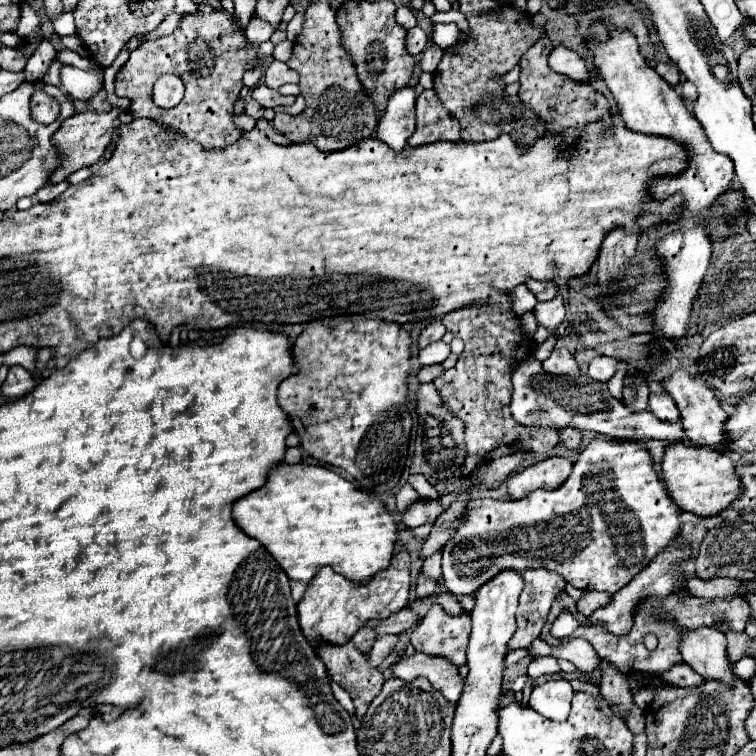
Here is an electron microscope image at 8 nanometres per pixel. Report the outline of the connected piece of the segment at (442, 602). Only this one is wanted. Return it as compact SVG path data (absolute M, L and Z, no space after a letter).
M441 592L441 594L435 598L435 604L439 604L449 616L461 616L461 614L465 614L459 598L455 598L455 596L449 594L449 592Z

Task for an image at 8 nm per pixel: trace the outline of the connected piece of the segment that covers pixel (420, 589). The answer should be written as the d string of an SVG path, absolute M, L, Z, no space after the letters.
M419 572L419 576L417 576L417 598L423 600L423 598L431 596L435 592L437 584L439 582L435 578L427 578L423 572Z

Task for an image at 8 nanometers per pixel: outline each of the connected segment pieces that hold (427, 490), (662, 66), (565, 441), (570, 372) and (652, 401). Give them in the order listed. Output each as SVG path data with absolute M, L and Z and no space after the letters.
M417 474L417 476L409 476L409 484L411 484L421 496L425 496L425 498L439 498L437 490L435 490L435 488L427 482L427 478L421 476L421 474Z
M659 62L657 66L655 66L655 70L671 84L671 86L675 86L675 84L679 84L679 80L681 80L681 72L679 72L679 68L675 66L675 64L671 64L671 62Z
M565 426L565 428L557 428L559 430L559 444L567 450L577 450L581 446L581 440L583 440L583 432L577 430L577 428L571 428L571 426Z
M555 348L543 362L543 370L553 376L579 376L579 366L567 348Z
M651 392L649 394L649 410L661 420L661 422L677 422L679 412L673 404L673 398L667 392Z

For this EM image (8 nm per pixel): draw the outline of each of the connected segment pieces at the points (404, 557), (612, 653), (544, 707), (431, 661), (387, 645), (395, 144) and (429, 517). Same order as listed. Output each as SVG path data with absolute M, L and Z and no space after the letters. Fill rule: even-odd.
M401 550L393 556L391 566L385 572L379 572L369 584L353 584L341 574L333 572L333 568L321 568L309 582L309 588L303 594L301 602L297 604L299 626L309 644L313 648L317 648L321 642L341 646L349 642L355 632L365 626L365 622L389 618L391 614L405 608L409 604L409 562L409 552Z
M673 592L667 598L647 598L639 604L637 612L635 612L635 626L633 630L623 636L617 638L609 632L605 632L601 626L579 626L571 638L585 638L589 642L593 642L595 652L601 658L609 658L621 672L647 672L647 674L661 674L665 670L669 670L675 662L681 662L681 654L679 654L679 642L681 642L681 626L693 630L699 626L713 626L713 618L723 618L725 624L733 630L733 632L742 632L745 624L750 617L750 608L745 602L743 596L735 596L735 598L717 598L717 600L705 600L705 598L695 598L689 592ZM645 634L655 634L659 638L659 646L657 650L649 652L643 646L643 636Z
M549 680L533 688L529 708L549 720L563 720L569 714L571 698L573 690L567 680Z
M421 652L403 656L403 660L395 666L395 676L401 680L415 680L419 676L425 676L433 684L433 688L437 688L449 702L457 702L461 698L461 690L465 684L453 664L435 656L425 656Z
M379 636L379 640L373 644L371 652L369 652L369 662L373 662L375 666L381 664L397 646L399 636Z
M405 86L389 98L387 112L379 120L377 138L391 146L393 150L403 150L407 146L409 136L415 130L415 90Z
M427 500L427 502L415 502L405 514L403 524L408 527L418 527L426 522L434 522L445 511L445 507L439 500Z

